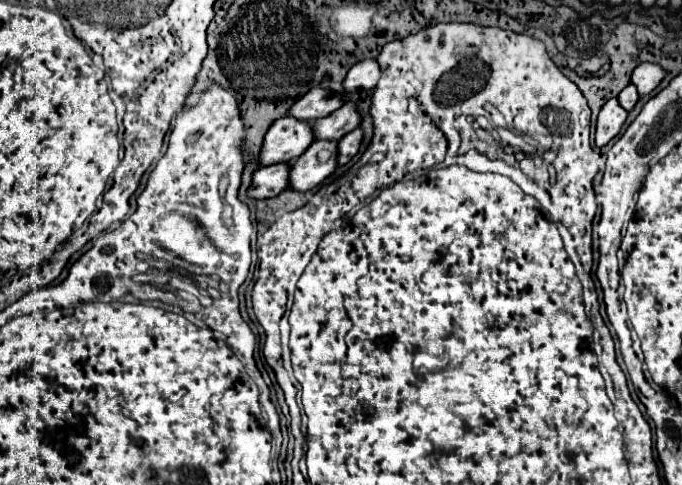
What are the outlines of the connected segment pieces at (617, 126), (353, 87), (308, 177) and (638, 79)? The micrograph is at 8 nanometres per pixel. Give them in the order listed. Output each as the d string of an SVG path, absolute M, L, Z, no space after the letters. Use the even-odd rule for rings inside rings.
M618 99L606 101L604 107L602 107L600 113L598 113L596 145L598 145L598 147L604 147L608 141L612 141L612 139L620 133L626 117L628 117L628 111L620 107Z
M368 59L368 61L360 61L356 63L350 71L348 77L344 81L344 87L348 93L356 93L360 89L374 89L376 83L380 79L380 67L376 63L376 59Z
M314 141L300 159L292 163L290 187L310 191L336 171L336 141Z
M640 63L632 73L632 83L638 87L640 95L652 93L660 81L666 77L666 71L656 63Z

